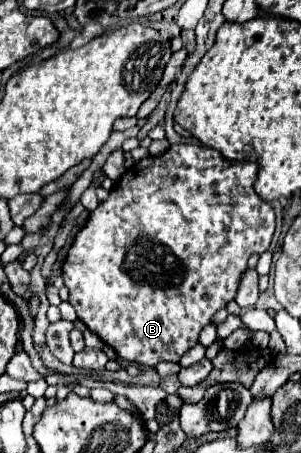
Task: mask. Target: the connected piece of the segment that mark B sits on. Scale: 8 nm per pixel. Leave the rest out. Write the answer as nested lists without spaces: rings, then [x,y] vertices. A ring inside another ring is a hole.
[[[175,144],[175,146],[171,146],[167,152],[163,152],[161,156],[147,156],[147,158],[139,160],[133,168],[129,168],[129,170],[121,176],[119,184],[113,186],[113,190],[109,192],[109,198],[107,198],[105,202],[101,202],[101,204],[91,212],[91,216],[87,218],[87,224],[77,232],[77,236],[75,236],[75,240],[73,240],[73,244],[71,244],[71,248],[67,250],[67,258],[65,258],[63,266],[61,266],[61,270],[63,270],[63,282],[65,282],[65,286],[69,288],[69,304],[75,308],[79,320],[81,320],[93,334],[97,334],[107,346],[111,346],[111,348],[117,352],[117,358],[119,358],[119,360],[123,360],[123,362],[127,360],[127,362],[133,362],[133,364],[143,364],[143,366],[149,366],[149,368],[155,368],[159,362],[177,362],[177,360],[179,360],[191,346],[197,344],[199,332],[201,332],[203,326],[207,326],[207,324],[211,322],[211,316],[213,316],[219,308],[225,308],[225,306],[235,298],[237,288],[239,288],[239,282],[241,282],[243,274],[247,272],[247,260],[251,258],[251,254],[263,254],[263,252],[267,252],[267,250],[269,250],[269,244],[271,244],[271,238],[273,238],[273,232],[275,232],[275,214],[273,214],[271,204],[269,204],[269,202],[263,202],[263,200],[255,194],[255,190],[253,190],[257,172],[259,172],[259,166],[257,166],[255,162],[239,162],[239,164],[231,164],[231,162],[223,160],[223,156],[221,156],[217,150],[213,150],[213,148],[207,148],[207,146],[195,146],[195,144]]]

